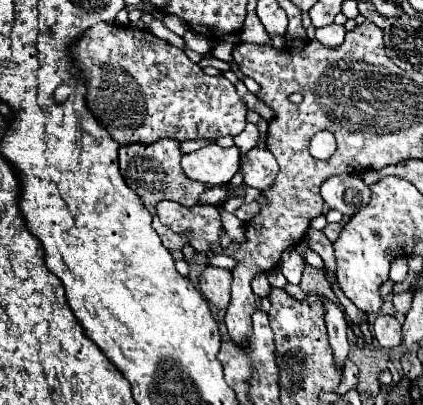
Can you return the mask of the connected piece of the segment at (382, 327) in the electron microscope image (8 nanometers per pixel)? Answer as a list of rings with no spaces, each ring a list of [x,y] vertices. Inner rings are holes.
[[[378,315],[374,321],[374,337],[380,343],[380,347],[386,347],[386,349],[398,347],[402,341],[400,327],[402,325],[394,315]]]

